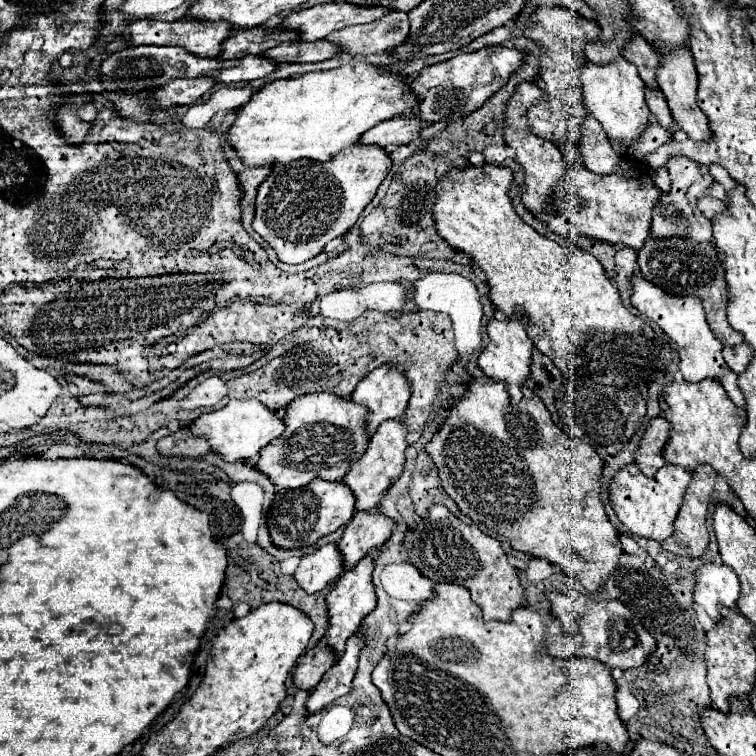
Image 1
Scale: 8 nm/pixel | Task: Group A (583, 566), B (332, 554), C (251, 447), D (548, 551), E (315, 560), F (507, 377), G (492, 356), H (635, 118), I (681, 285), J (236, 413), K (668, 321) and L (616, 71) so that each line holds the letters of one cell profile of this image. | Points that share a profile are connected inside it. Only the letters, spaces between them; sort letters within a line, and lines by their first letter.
A D
B E
C J
F G
H L
I
K

